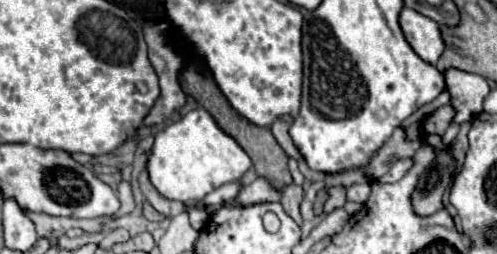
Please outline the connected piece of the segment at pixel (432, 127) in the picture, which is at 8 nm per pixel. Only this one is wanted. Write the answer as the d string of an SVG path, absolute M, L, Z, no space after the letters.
M449 105L439 107L437 111L433 111L433 113L425 119L425 123L423 123L423 131L425 131L425 135L429 135L429 133L443 135L445 129L449 127L451 119L453 119L453 109L451 109Z

